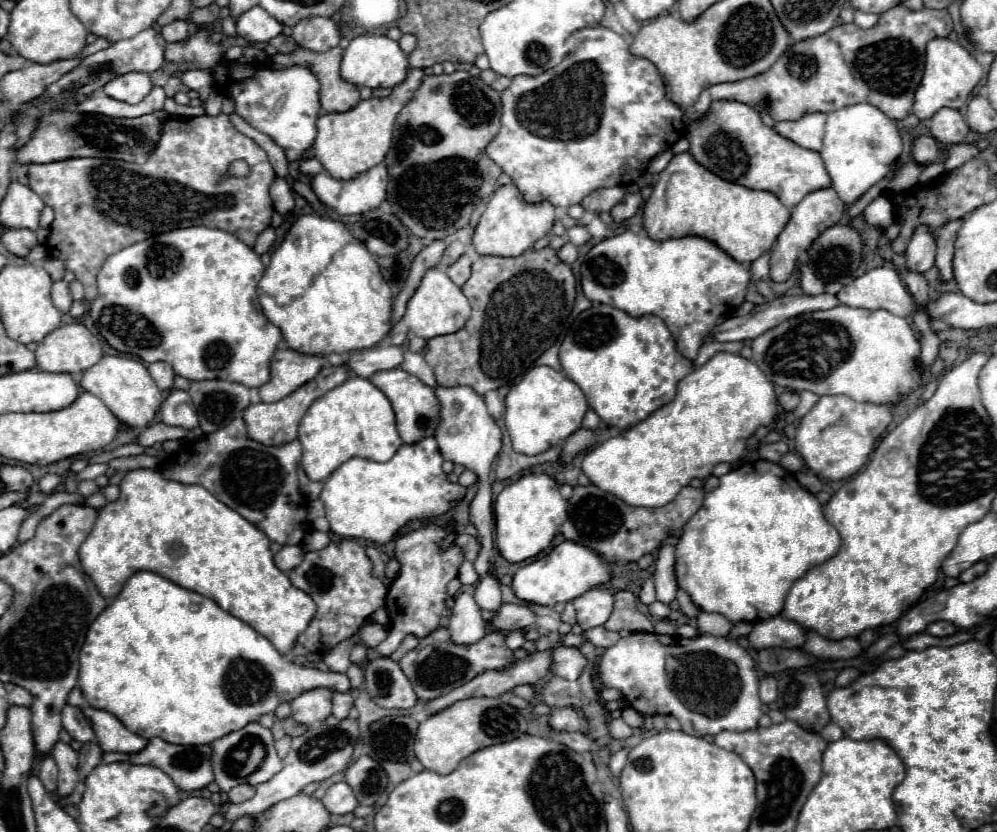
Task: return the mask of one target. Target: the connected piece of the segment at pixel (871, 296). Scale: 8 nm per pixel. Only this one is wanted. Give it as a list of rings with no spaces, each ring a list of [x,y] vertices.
[[[873,268],[863,276],[847,282],[837,292],[839,304],[851,308],[869,310],[889,310],[897,316],[907,316],[917,310],[911,294],[903,288],[897,272],[893,268]]]

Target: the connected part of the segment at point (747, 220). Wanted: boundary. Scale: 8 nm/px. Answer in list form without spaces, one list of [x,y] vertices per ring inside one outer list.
[[[681,152],[671,158],[663,172],[659,172],[659,180],[643,208],[643,226],[653,240],[681,236],[709,238],[737,262],[751,264],[775,244],[777,236],[789,222],[789,216],[791,210],[771,192],[751,190],[721,180],[707,168],[701,168],[689,152]]]

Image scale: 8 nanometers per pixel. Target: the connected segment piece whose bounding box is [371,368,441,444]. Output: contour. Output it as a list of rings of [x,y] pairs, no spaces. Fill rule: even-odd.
[[[401,368],[377,372],[371,376],[371,380],[373,384],[377,384],[377,388],[381,388],[381,392],[385,392],[385,396],[389,396],[395,416],[397,416],[397,432],[405,444],[415,444],[417,440],[423,440],[425,436],[435,434],[437,424],[439,424],[439,410],[441,410],[437,404],[435,388],[423,384],[417,376]]]

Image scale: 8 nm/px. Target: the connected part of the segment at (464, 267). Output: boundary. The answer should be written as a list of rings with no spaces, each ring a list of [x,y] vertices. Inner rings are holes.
[[[463,254],[457,262],[453,262],[449,268],[447,268],[447,276],[457,284],[457,286],[463,286],[469,276],[471,276],[471,258],[467,254]]]

